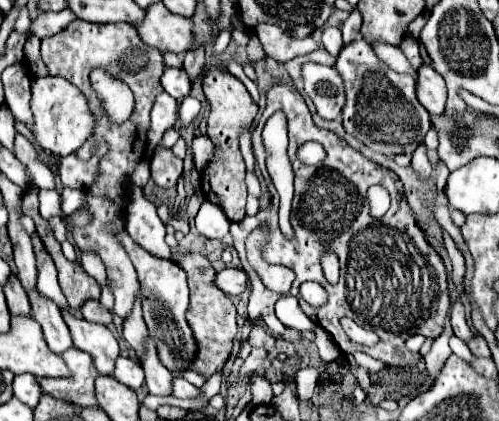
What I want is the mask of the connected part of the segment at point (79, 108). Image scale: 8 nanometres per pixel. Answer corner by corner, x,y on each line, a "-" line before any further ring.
38,77
32,83
32,101
30,101
32,113
34,113
34,131
36,141
42,149
52,151
54,155
66,157
74,151
78,151
88,137
94,135
96,117
88,107
88,99
84,99
82,91
76,89
72,83
68,83
62,77

